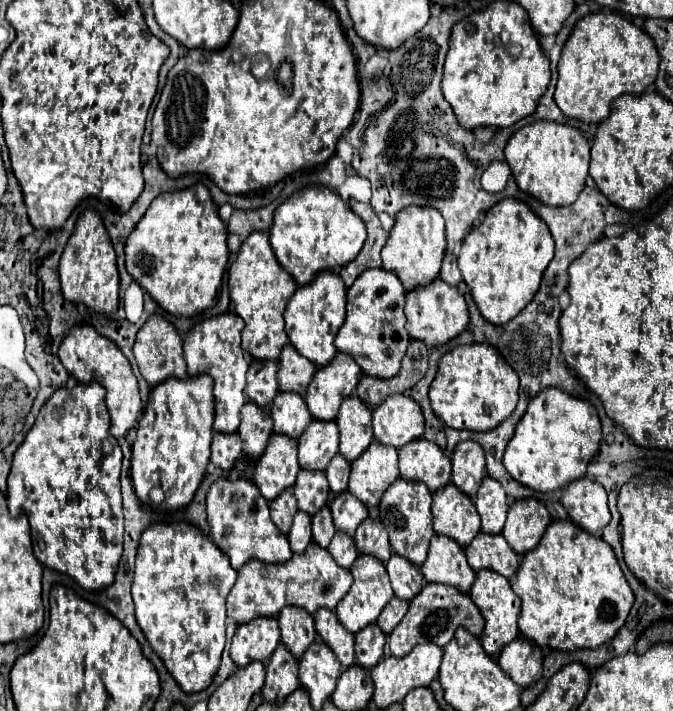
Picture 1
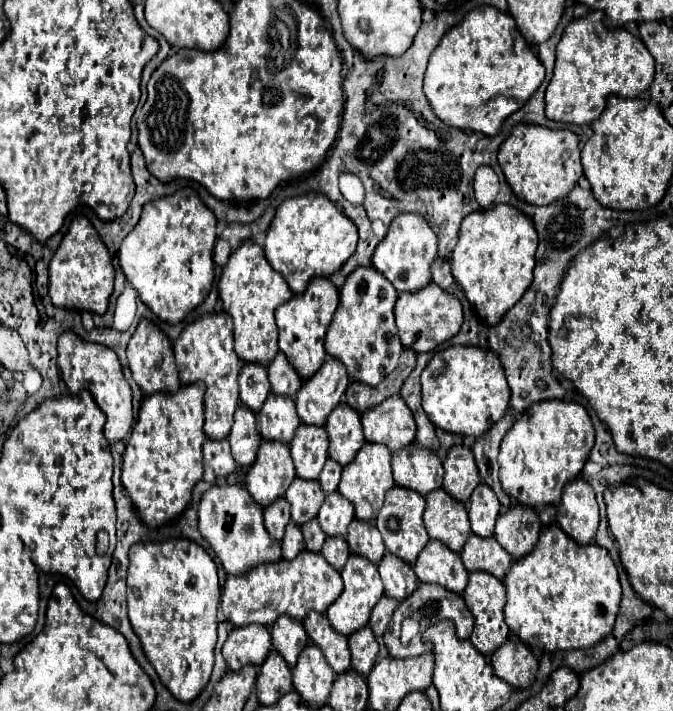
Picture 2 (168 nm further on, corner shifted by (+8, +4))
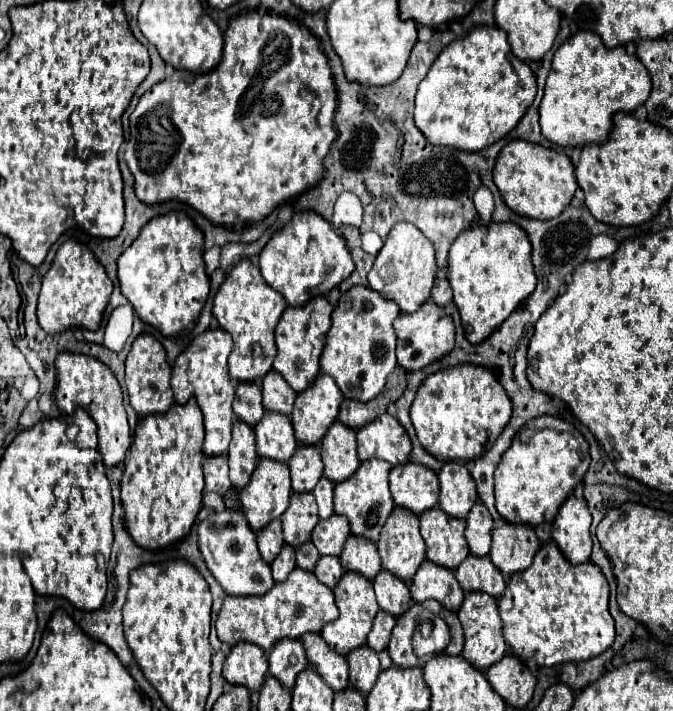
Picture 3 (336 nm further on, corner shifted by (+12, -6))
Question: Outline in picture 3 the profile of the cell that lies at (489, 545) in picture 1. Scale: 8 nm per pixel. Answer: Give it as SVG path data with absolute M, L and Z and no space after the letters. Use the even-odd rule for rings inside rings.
M468 554L454 570L454 576L464 592L486 592L492 598L500 598L506 588L506 580L492 564L490 556Z

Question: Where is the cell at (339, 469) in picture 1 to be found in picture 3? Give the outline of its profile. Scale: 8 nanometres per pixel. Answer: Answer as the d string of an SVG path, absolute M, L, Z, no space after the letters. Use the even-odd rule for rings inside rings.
M320 478L320 482L316 484L314 492L316 502L318 502L318 512L320 518L330 518L334 508L332 508L332 496L334 496L334 484L328 478Z

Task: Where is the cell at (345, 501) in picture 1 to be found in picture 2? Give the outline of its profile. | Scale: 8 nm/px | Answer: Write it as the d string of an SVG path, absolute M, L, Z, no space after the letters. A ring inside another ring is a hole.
M340 492L326 494L326 502L318 512L320 528L328 536L346 536L346 528L352 520L354 520L352 504L344 496L340 496Z

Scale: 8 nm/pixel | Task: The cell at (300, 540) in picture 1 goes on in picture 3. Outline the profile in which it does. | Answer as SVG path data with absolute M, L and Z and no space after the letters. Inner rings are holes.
M284 546L284 550L274 558L274 562L270 564L272 568L272 576L276 582L282 582L288 578L288 574L296 568L296 558L294 558L294 548L292 546Z

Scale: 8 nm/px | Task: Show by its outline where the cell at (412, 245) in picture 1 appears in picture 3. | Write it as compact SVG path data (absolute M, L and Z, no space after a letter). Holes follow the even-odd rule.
M398 222L382 250L376 256L376 262L372 266L372 274L368 274L370 288L376 290L380 296L396 302L402 312L416 312L428 298L430 290L436 280L436 256L434 256L434 246L420 234L420 230L414 224L408 222Z

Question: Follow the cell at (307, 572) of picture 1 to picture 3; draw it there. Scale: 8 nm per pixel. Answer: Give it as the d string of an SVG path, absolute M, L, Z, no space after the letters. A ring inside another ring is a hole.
M294 568L284 582L274 584L274 588L264 596L226 596L216 620L216 630L218 638L228 646L238 642L252 642L268 652L278 640L298 640L306 632L320 632L324 624L332 622L336 616L338 608L334 604L332 590L318 582L312 572Z

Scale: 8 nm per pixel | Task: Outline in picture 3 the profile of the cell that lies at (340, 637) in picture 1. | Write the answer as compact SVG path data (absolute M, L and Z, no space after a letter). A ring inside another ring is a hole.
M304 634L302 644L310 666L322 676L322 680L334 690L348 688L348 664L346 658L334 652L320 634Z

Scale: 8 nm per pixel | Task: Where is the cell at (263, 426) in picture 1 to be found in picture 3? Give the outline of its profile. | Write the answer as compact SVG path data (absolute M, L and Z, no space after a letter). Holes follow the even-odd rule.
M236 422L232 426L232 442L228 448L230 460L230 478L234 488L244 488L250 482L250 476L256 468L258 454L252 426L246 422Z

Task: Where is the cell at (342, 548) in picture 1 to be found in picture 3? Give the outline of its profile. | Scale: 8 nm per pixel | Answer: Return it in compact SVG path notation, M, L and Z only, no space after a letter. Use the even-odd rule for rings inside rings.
M322 556L314 568L314 576L322 582L328 584L330 588L336 586L336 582L342 578L344 570L340 566L340 560L336 556Z

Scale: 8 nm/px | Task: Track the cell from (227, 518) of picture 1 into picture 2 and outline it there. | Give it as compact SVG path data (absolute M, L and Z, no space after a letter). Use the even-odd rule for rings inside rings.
M226 484L226 486L212 486L208 492L202 494L198 504L198 528L204 540L214 550L216 558L220 560L222 568L228 574L244 574L256 564L266 562L278 562L282 558L280 542L272 540L272 536L264 528L264 516L262 506L256 504L252 508L254 500L246 486L240 484Z

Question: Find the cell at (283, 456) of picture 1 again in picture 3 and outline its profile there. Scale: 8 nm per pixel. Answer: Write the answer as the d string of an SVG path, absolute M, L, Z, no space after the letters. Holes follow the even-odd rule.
M260 458L248 486L240 490L242 512L248 526L258 532L288 508L292 494L290 472L282 462Z

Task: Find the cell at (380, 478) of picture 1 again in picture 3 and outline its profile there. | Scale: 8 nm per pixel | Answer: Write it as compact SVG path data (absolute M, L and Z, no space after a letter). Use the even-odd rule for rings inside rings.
M366 460L366 462L360 462L358 470L348 480L336 484L334 512L348 518L354 536L362 536L372 542L378 542L380 530L388 520L390 512L394 510L394 500L390 498L390 490L388 490L390 468L392 466L388 466L388 462L384 460Z

